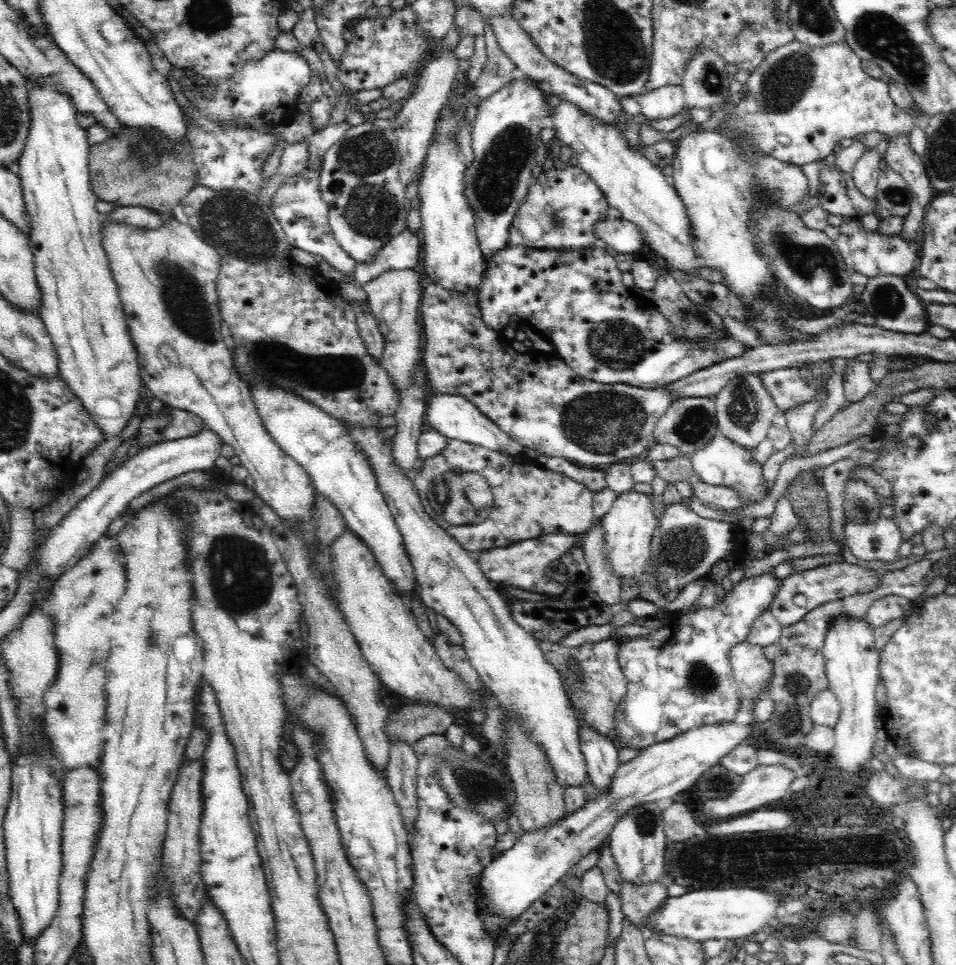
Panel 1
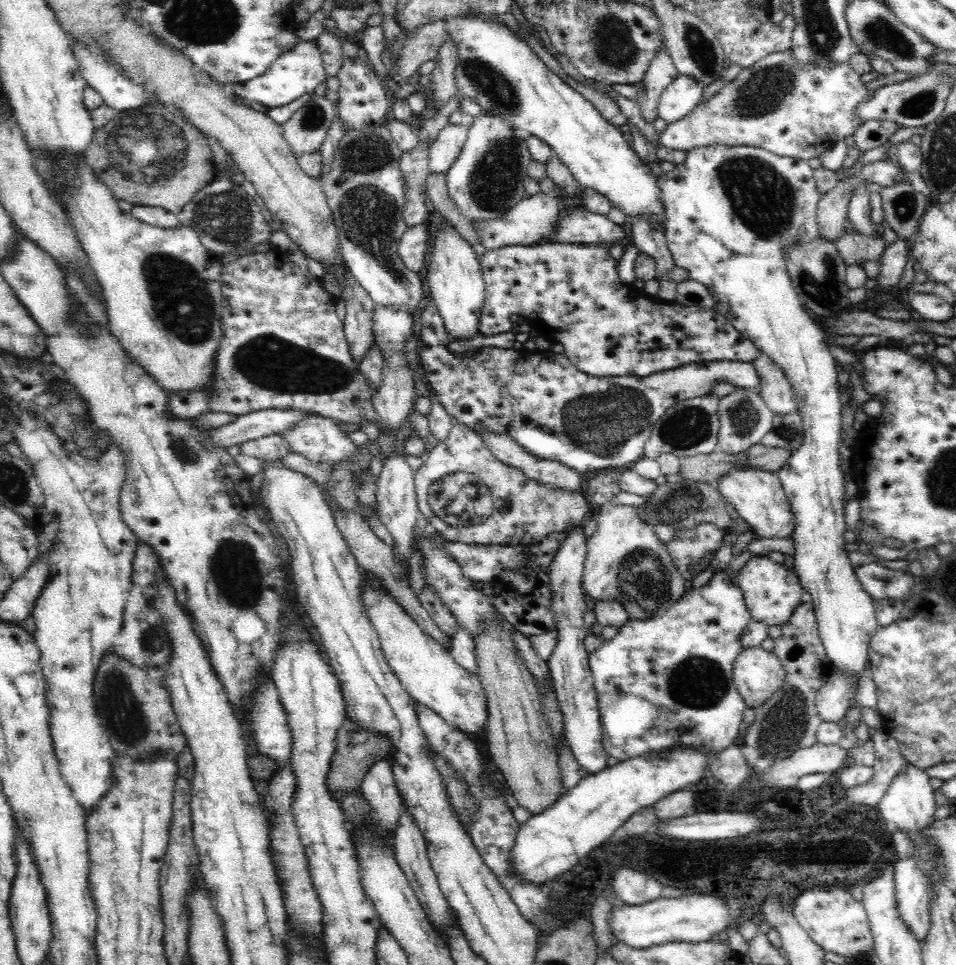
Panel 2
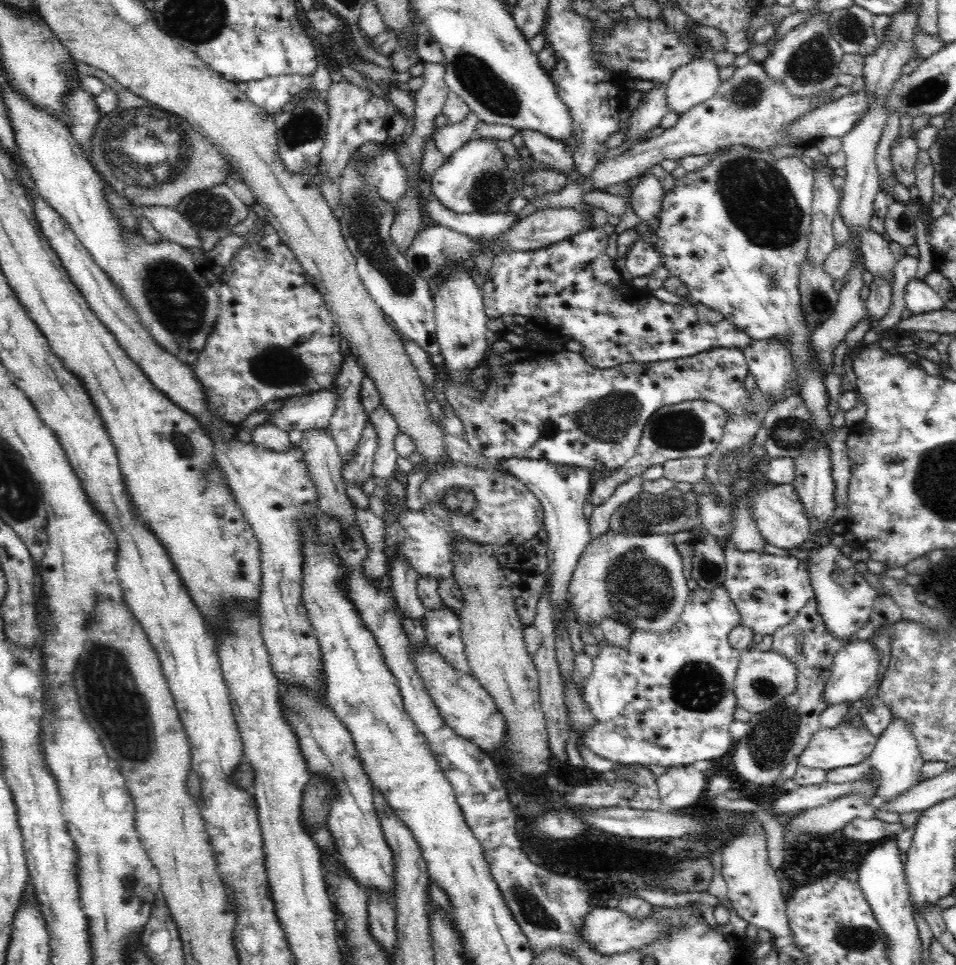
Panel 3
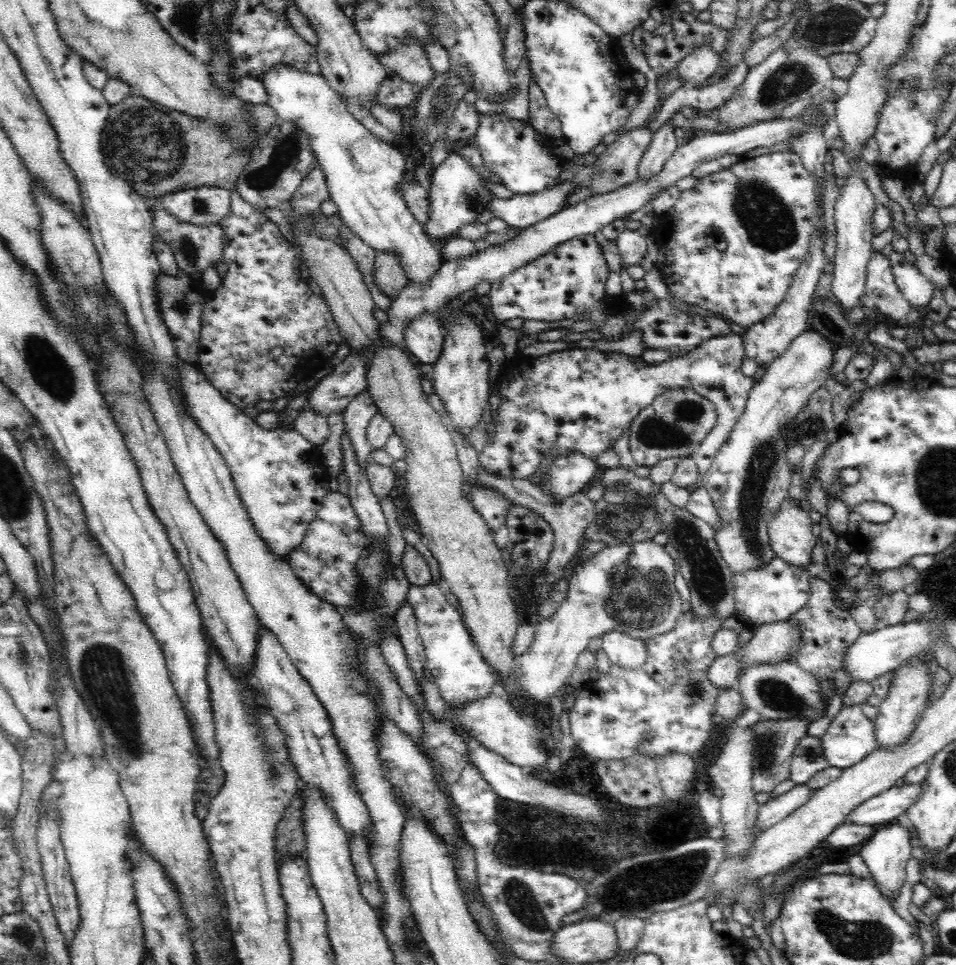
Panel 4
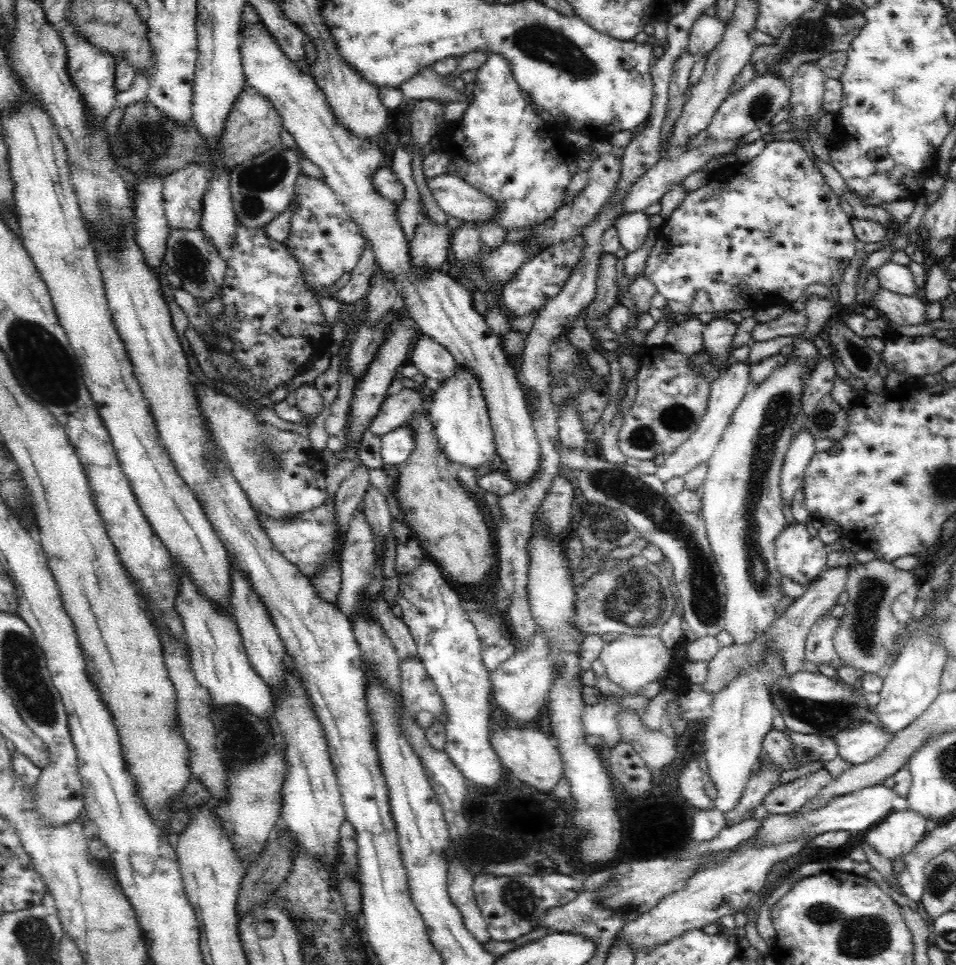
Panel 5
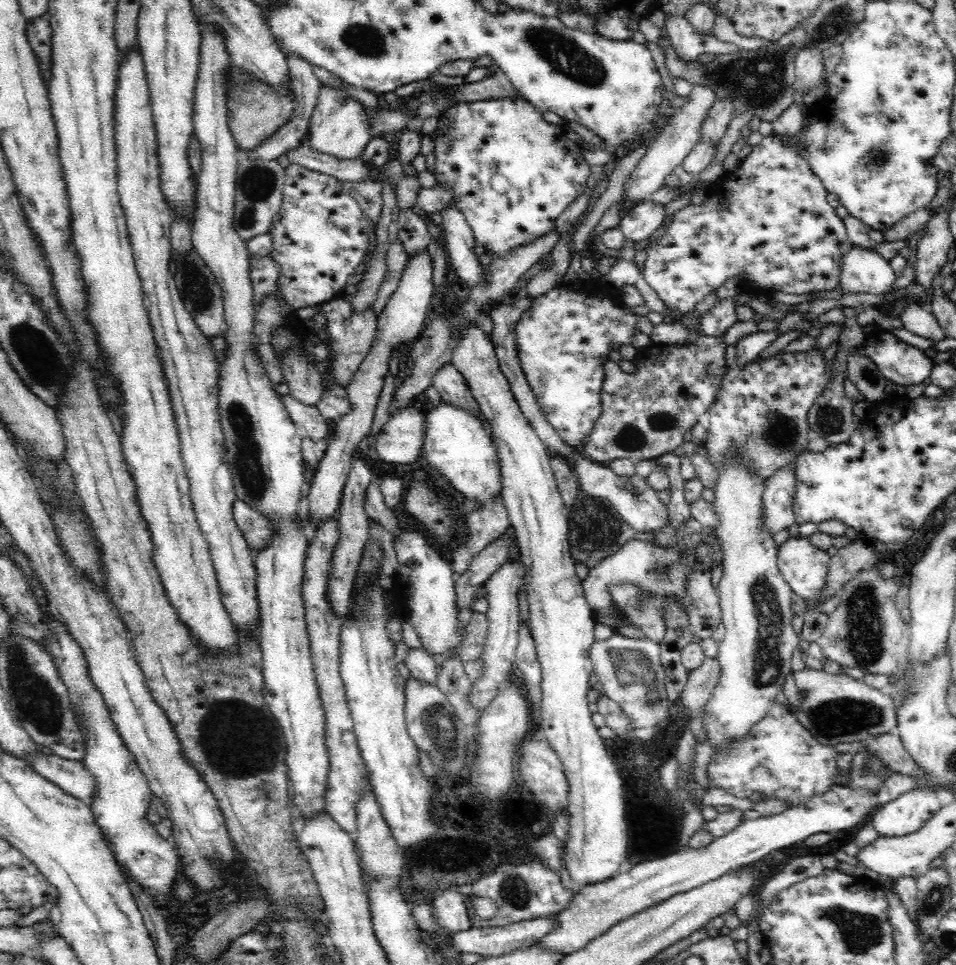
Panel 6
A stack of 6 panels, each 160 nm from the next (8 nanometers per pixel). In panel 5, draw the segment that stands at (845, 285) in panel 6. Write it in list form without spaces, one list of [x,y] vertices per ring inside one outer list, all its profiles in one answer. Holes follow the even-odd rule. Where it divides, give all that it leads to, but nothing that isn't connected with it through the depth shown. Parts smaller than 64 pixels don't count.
[[[888,261],[877,268],[878,285],[897,295],[913,296],[916,292],[914,277],[907,266]]]

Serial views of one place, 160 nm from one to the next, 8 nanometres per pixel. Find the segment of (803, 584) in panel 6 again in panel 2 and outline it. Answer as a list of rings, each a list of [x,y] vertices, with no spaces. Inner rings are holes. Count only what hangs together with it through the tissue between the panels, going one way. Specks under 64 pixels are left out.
[[[736,467],[733,471],[723,474],[715,485],[718,491],[733,504],[740,518],[753,528],[758,538],[791,538],[796,517],[777,472]]]

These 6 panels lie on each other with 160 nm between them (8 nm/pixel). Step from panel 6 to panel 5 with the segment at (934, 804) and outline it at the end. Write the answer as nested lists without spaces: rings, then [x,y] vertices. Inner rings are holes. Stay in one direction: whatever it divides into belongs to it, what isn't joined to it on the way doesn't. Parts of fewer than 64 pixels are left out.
[[[906,806],[890,812],[884,820],[865,832],[864,838],[882,856],[896,861],[922,838],[928,821],[929,818]]]

